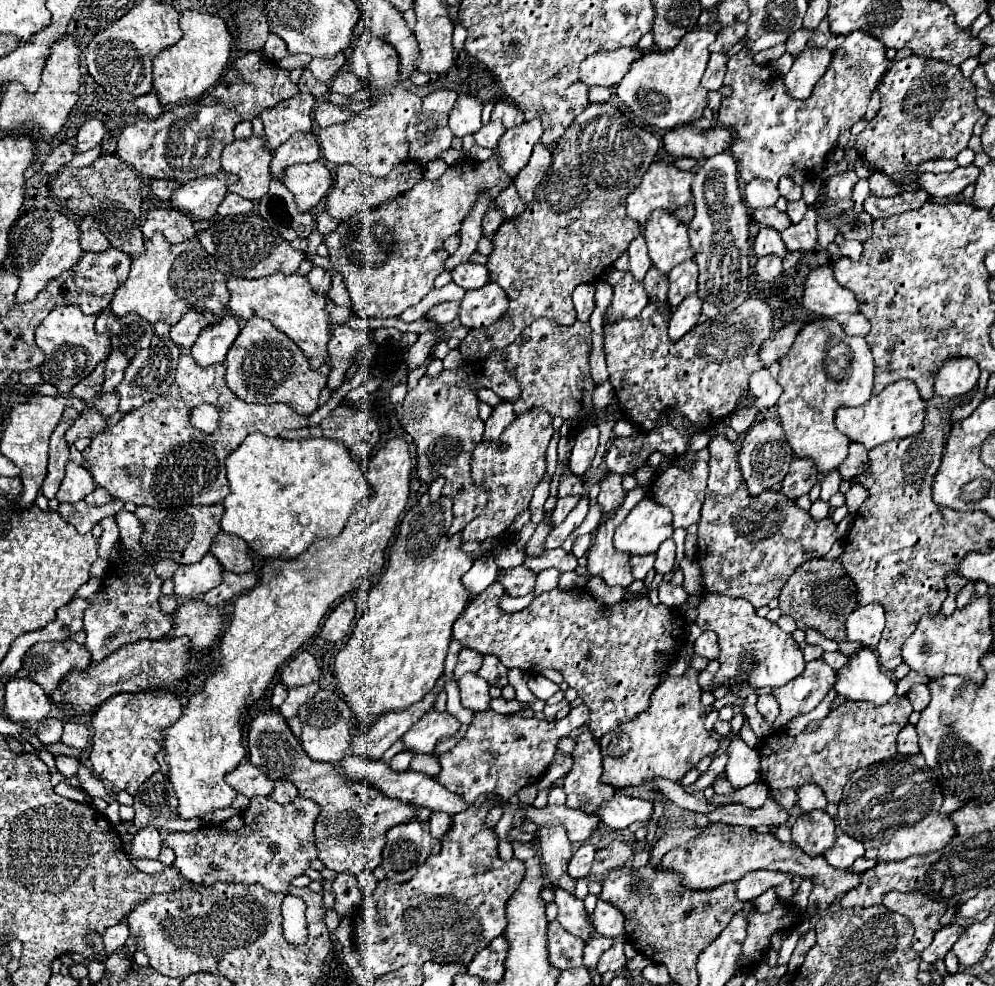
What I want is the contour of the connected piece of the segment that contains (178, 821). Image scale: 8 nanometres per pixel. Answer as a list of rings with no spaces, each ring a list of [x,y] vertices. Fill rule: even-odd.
[[[155,772],[135,794],[135,828],[155,826],[159,832],[191,832],[201,826],[199,820],[183,820],[177,814],[177,798],[167,776]]]

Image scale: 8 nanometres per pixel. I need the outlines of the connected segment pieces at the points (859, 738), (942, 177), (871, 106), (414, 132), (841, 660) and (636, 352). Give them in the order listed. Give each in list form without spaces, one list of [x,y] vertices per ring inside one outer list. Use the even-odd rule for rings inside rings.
[[[893,696],[883,706],[871,706],[871,703],[863,701],[857,704],[851,702],[832,708],[823,720],[809,722],[807,728],[797,736],[777,732],[763,740],[759,746],[761,776],[771,790],[797,788],[811,782],[825,792],[829,802],[837,804],[841,800],[843,786],[855,770],[895,756],[897,734],[909,722],[909,714],[913,712],[909,698]]]
[[[975,164],[971,166],[959,166],[951,174],[919,174],[919,184],[923,190],[927,190],[933,196],[949,196],[949,194],[959,194],[965,186],[973,184],[979,178],[979,170]]]
[[[880,78],[880,81],[876,87],[876,89],[874,90],[872,96],[871,96],[871,100],[868,104],[866,113],[865,113],[865,119],[869,122],[871,121],[876,115],[877,112],[879,111],[880,108],[880,94],[879,94],[879,87],[881,85],[882,82],[882,78]]]
[[[437,90],[423,98],[421,110],[407,126],[407,140],[411,142],[409,158],[413,162],[425,164],[435,160],[451,146],[453,134],[447,126],[447,118],[455,100],[457,94],[453,90]]]
[[[825,652],[823,654],[823,660],[827,662],[827,664],[831,664],[835,670],[841,670],[841,666],[843,664],[847,664],[847,660],[851,660],[851,656],[845,656],[843,652]]]
[[[747,298],[731,314],[697,324],[677,342],[671,342],[667,333],[671,312],[669,304],[665,308],[659,308],[655,302],[649,301],[647,308],[637,318],[613,322],[603,328],[603,350],[609,370],[609,382],[615,388],[615,396],[625,418],[631,420],[643,432],[653,430],[653,424],[659,420],[659,414],[667,408],[681,410],[687,420],[703,428],[715,426],[721,420],[725,420],[735,410],[737,398],[747,390],[749,376],[761,368],[759,348],[773,334],[773,310],[767,302],[759,298]]]

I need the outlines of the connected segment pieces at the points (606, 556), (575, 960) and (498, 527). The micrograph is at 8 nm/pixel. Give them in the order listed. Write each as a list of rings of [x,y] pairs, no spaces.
[[[635,486],[631,492],[627,492],[621,508],[605,524],[601,524],[595,532],[595,538],[589,548],[589,556],[587,556],[589,558],[587,570],[591,576],[603,578],[607,586],[623,586],[627,590],[629,584],[635,580],[629,570],[631,556],[625,552],[617,552],[613,548],[613,534],[615,534],[615,528],[623,522],[623,518],[631,512],[631,508],[643,496],[645,496],[643,486]]]
[[[559,922],[549,924],[549,960],[559,970],[577,968],[583,964],[583,940],[573,938]]]
[[[531,410],[507,426],[499,440],[477,444],[471,454],[471,478],[477,488],[487,490],[489,502],[483,508],[483,514],[473,518],[463,528],[465,542],[481,542],[485,538],[501,536],[511,526],[511,522],[523,510],[527,510],[533,490],[545,474],[545,450],[553,436],[551,420],[553,418],[545,410]]]

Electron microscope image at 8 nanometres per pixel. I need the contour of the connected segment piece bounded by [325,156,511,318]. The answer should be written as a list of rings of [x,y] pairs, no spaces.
[[[497,156],[485,162],[461,160],[449,166],[439,180],[423,178],[395,202],[341,222],[335,232],[325,236],[325,244],[335,272],[343,276],[353,310],[369,318],[395,318],[405,308],[415,306],[433,290],[433,280],[445,270],[449,254],[443,242],[459,232],[477,192],[487,190],[493,200],[509,184],[511,180],[497,166]]]

